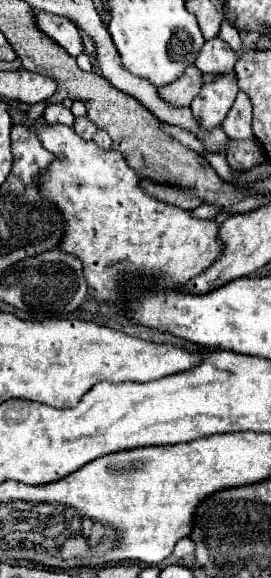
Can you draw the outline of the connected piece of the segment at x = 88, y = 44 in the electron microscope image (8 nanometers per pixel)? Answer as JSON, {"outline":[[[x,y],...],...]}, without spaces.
{"outline":[[[81,31],[81,39],[83,39],[83,51],[85,51],[85,53],[91,57],[91,65],[93,65],[93,71],[101,75],[101,71],[99,71],[99,63],[97,63],[97,47],[95,47],[93,39],[91,39],[91,37],[89,37],[85,31]]]}

